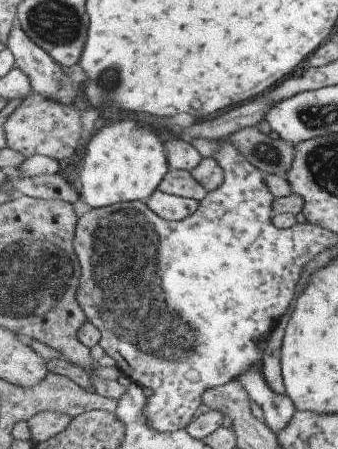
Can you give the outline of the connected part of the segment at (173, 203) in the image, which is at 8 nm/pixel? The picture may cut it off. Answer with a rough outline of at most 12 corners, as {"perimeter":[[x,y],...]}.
{"perimeter":[[157,189],[147,205],[159,217],[182,220],[201,202]]}

